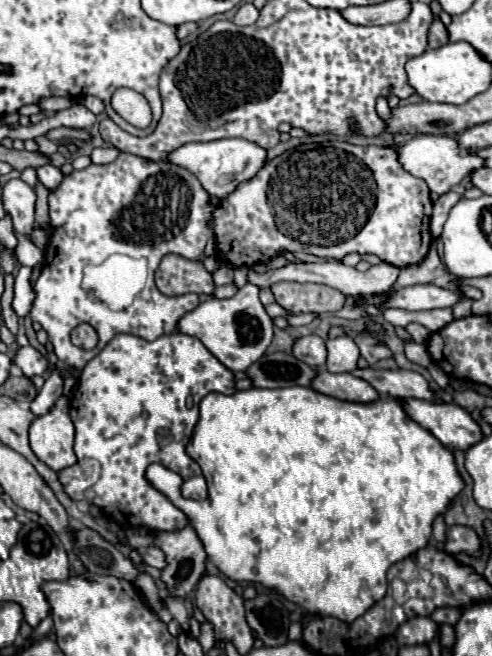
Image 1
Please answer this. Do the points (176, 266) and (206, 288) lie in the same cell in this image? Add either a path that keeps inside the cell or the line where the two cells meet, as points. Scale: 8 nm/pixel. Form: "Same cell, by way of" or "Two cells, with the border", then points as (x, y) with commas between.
Same cell, by way of (185, 265)

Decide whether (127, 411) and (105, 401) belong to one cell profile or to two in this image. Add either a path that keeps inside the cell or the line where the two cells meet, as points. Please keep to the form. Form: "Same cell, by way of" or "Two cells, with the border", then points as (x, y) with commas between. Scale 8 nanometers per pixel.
Same cell, by way of (119, 400)

